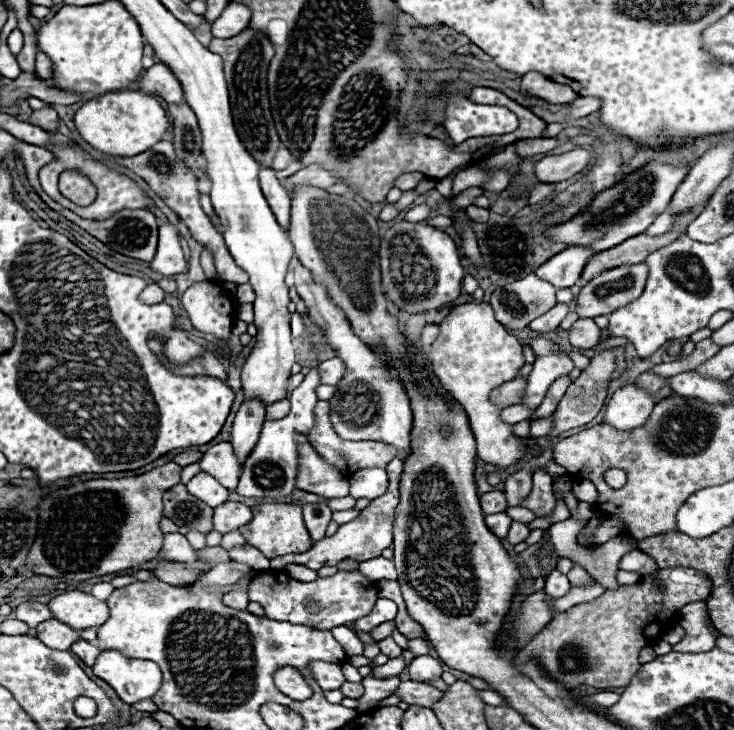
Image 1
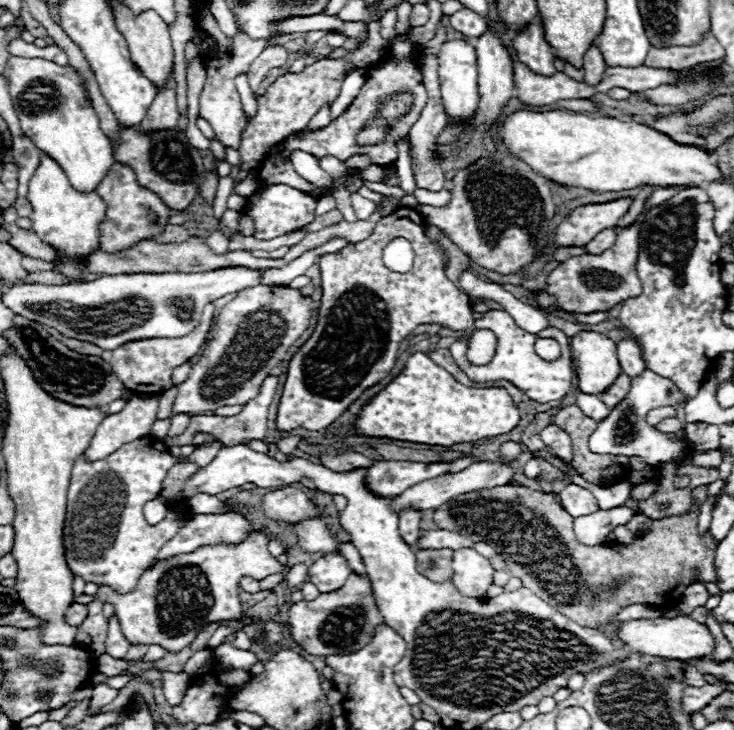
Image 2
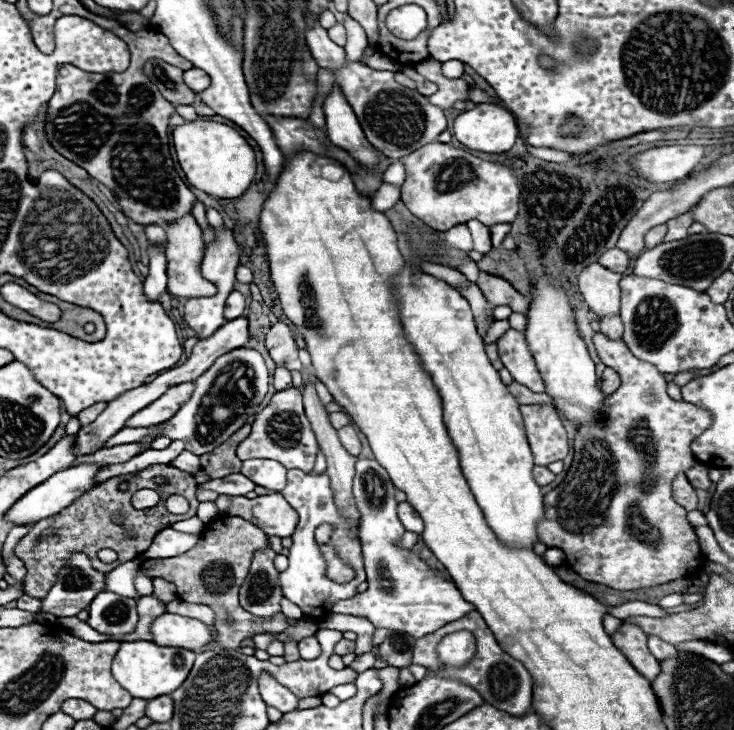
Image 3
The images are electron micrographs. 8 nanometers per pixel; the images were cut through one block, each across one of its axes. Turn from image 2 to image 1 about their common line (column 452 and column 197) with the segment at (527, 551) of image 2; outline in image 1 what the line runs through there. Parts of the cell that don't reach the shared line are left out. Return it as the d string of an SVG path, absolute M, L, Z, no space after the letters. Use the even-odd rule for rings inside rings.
M176 484L164 494L164 516L176 526L208 534L212 530L212 508L186 492L184 484Z

